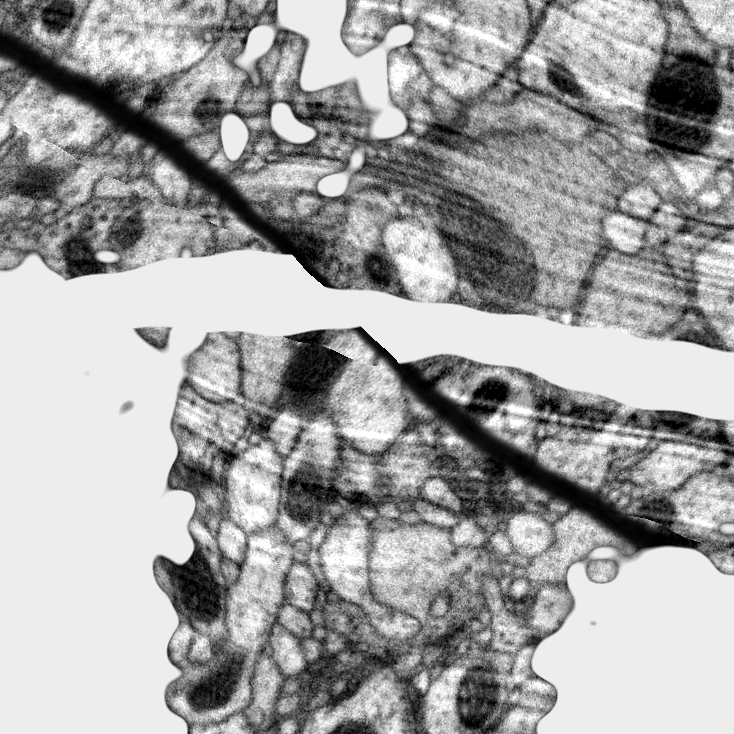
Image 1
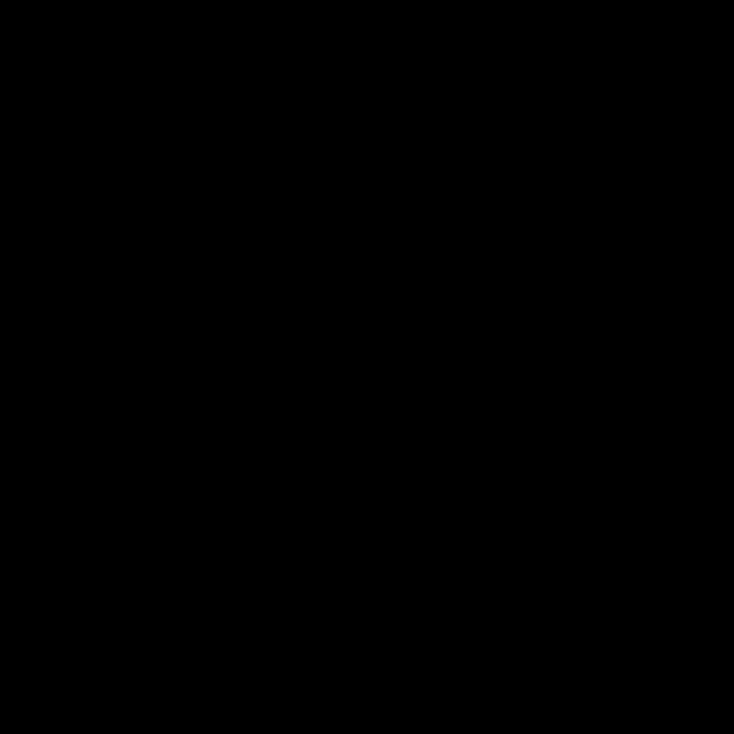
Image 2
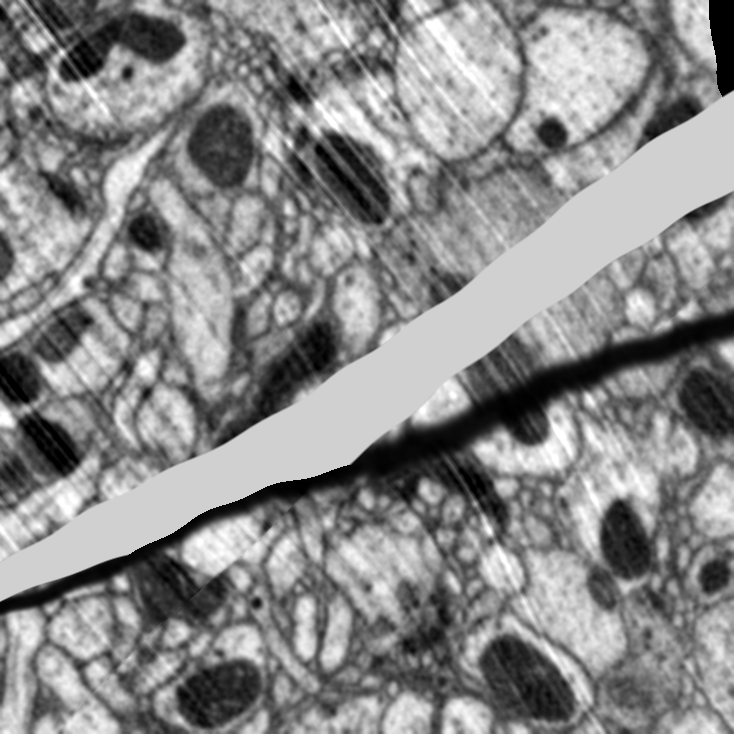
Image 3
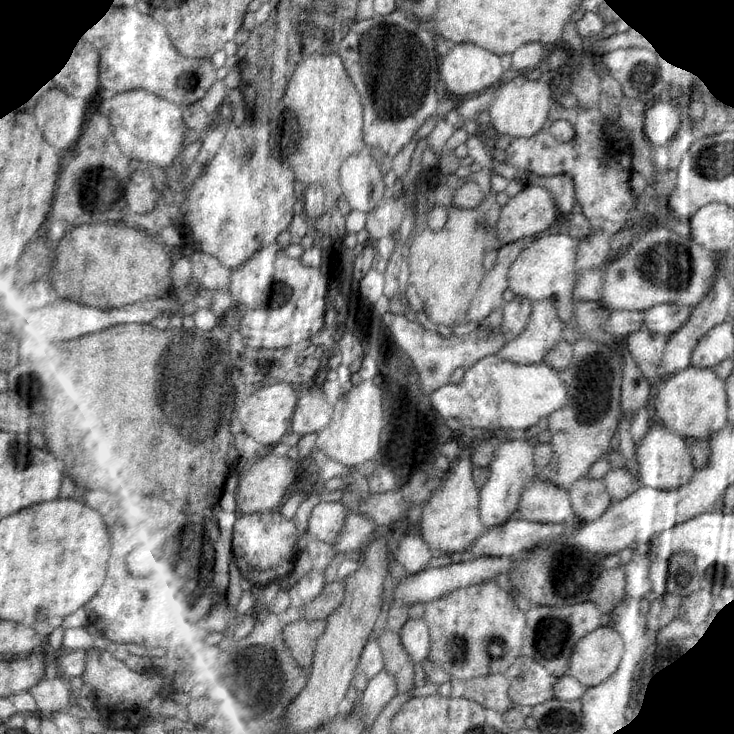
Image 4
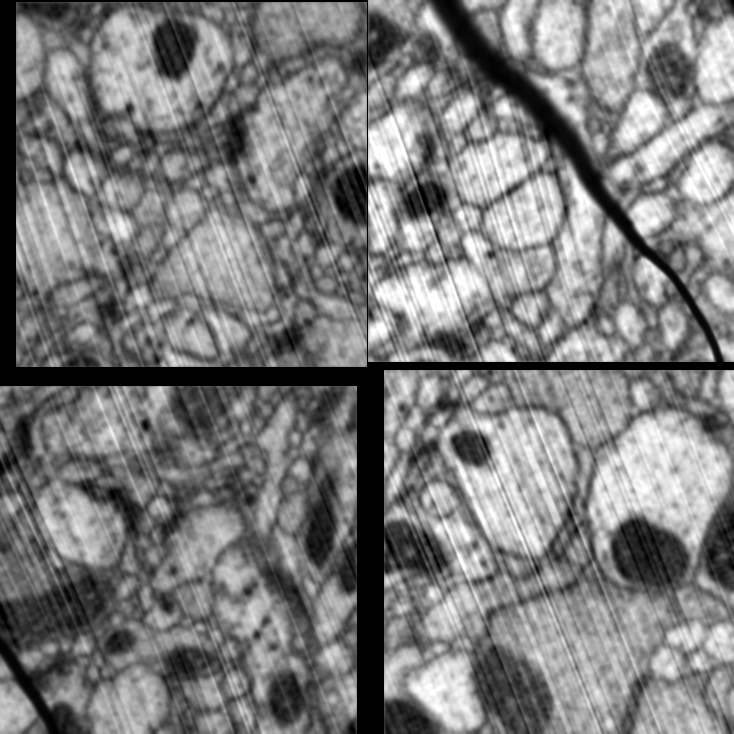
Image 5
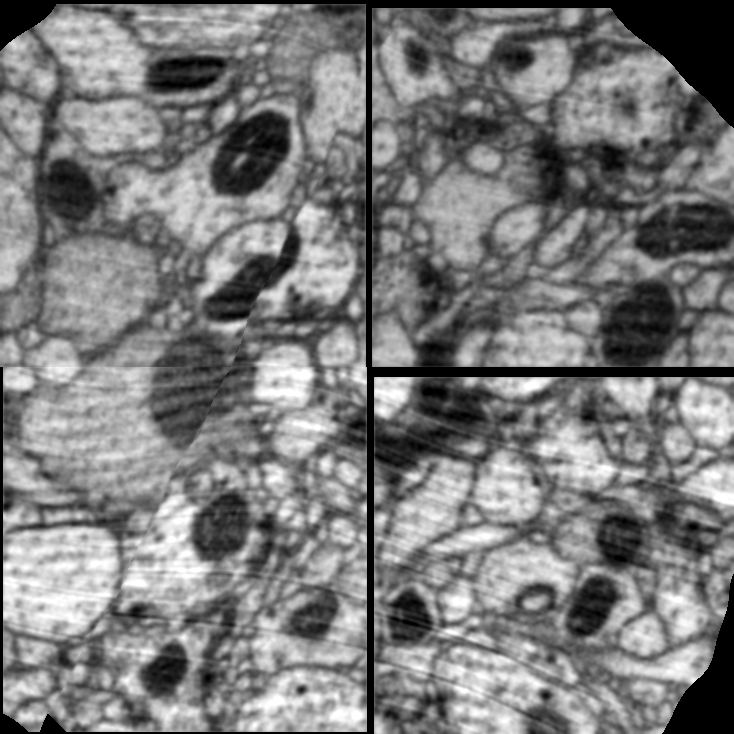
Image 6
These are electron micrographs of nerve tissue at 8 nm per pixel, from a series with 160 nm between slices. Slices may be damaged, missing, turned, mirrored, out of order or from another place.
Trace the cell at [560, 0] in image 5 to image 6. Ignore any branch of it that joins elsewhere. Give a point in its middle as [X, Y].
[507, 493]

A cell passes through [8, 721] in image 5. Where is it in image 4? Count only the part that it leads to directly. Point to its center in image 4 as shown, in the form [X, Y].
[598, 655]

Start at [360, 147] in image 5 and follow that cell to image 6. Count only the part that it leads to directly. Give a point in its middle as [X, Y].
[117, 126]

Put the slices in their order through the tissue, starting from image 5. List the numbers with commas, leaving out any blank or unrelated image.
5, 1, 6, 3, 4

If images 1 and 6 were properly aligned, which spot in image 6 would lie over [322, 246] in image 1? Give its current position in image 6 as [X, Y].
[355, 429]

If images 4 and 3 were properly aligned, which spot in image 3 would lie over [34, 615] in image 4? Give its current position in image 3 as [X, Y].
[415, 26]

